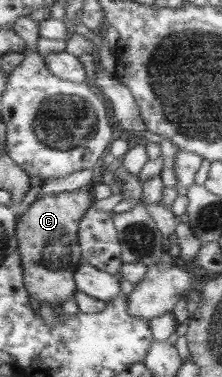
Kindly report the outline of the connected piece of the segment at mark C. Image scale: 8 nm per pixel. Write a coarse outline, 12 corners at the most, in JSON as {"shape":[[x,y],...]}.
{"shape":[[90,186],[42,194],[19,217],[26,289],[54,311],[79,293]]}

